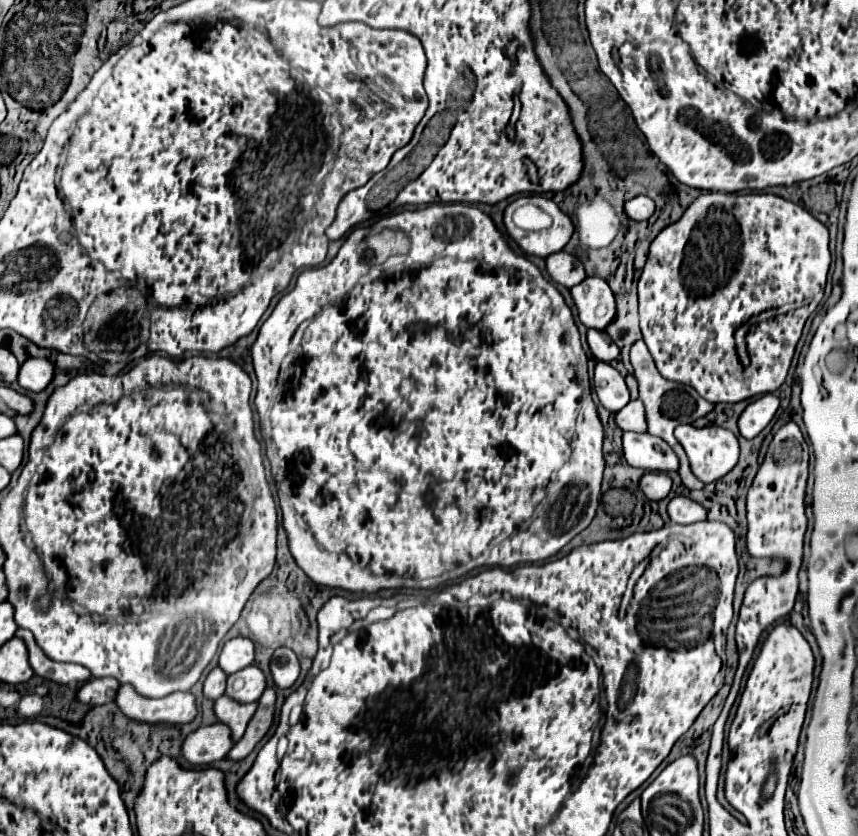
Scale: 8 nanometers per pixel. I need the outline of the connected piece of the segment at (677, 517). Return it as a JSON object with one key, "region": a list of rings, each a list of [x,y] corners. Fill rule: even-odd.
{"region":[[[678,495],[678,497],[670,499],[668,515],[670,515],[670,521],[674,521],[674,523],[690,525],[690,523],[704,521],[706,519],[706,509],[700,503],[692,501],[684,495]]]}

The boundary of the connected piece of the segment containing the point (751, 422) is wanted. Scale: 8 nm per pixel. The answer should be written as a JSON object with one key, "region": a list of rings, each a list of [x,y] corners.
{"region":[[[762,395],[752,401],[738,419],[738,429],[744,439],[754,439],[774,417],[780,401],[774,395]]]}

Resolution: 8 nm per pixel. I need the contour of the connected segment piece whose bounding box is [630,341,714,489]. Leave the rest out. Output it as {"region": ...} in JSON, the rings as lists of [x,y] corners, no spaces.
{"region":[[[636,341],[636,343],[632,345],[630,361],[632,361],[632,367],[634,367],[634,375],[636,375],[636,379],[638,379],[640,399],[642,399],[642,403],[644,403],[644,407],[646,407],[646,425],[648,425],[648,431],[650,431],[652,435],[656,435],[656,437],[662,437],[662,439],[674,449],[674,453],[678,455],[678,459],[680,459],[680,469],[678,469],[678,473],[680,473],[680,479],[682,479],[684,487],[688,487],[688,489],[702,489],[704,483],[698,481],[698,479],[690,473],[690,465],[688,465],[686,453],[684,453],[682,445],[674,439],[674,433],[672,433],[672,431],[674,431],[674,427],[678,425],[678,421],[680,421],[680,423],[692,423],[694,419],[698,419],[698,417],[706,415],[708,411],[712,411],[714,405],[708,403],[706,399],[702,399],[690,385],[674,383],[674,381],[664,379],[664,377],[658,373],[656,363],[654,363],[654,359],[652,359],[652,355],[650,355],[650,351],[648,351],[648,347],[646,347],[644,341]]]}

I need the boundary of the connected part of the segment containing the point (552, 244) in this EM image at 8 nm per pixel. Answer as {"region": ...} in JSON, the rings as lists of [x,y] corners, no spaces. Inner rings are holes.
{"region":[[[524,195],[524,197],[514,199],[504,211],[504,227],[510,235],[510,239],[526,255],[536,255],[536,257],[548,257],[556,251],[562,251],[562,247],[568,243],[572,229],[574,229],[570,217],[566,213],[562,213],[554,201],[540,197],[540,195]],[[526,203],[532,203],[532,205],[540,207],[542,211],[546,211],[552,217],[552,225],[542,231],[526,231],[526,229],[516,227],[512,221],[512,213],[520,205],[526,205]]]}

